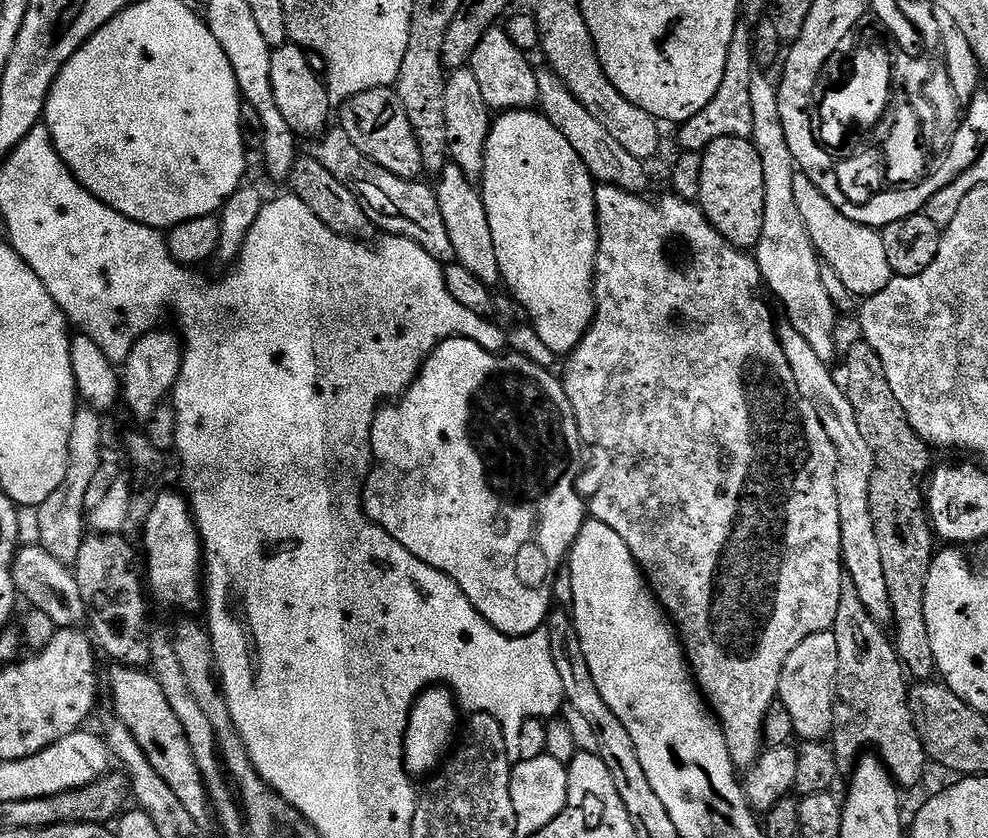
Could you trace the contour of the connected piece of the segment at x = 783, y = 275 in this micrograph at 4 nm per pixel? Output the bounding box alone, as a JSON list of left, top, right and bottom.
[750,75,838,365]

